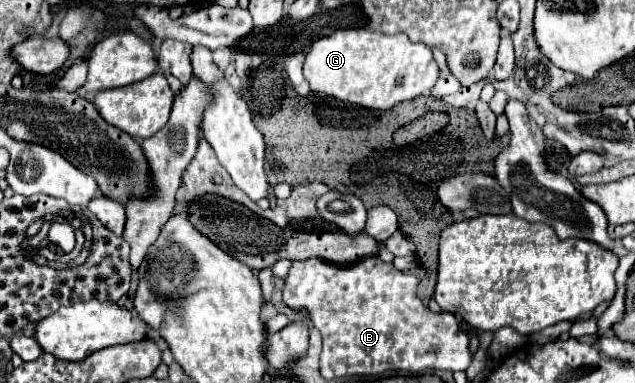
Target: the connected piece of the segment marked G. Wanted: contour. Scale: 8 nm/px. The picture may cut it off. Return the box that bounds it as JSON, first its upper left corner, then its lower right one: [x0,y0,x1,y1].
[305,28,439,110]

